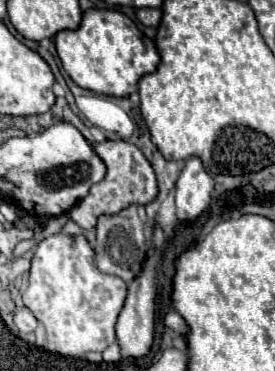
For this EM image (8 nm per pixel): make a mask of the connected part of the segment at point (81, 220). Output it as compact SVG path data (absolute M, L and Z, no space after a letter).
M105 141L105 143L95 145L95 151L107 165L105 179L101 183L93 185L89 195L85 199L81 199L81 203L77 203L77 207L73 207L73 211L67 213L83 229L95 227L97 219L101 215L117 215L121 209L125 209L129 205L147 205L147 203L155 201L155 197L159 193L153 167L149 165L145 155L135 145L129 145L127 141Z

